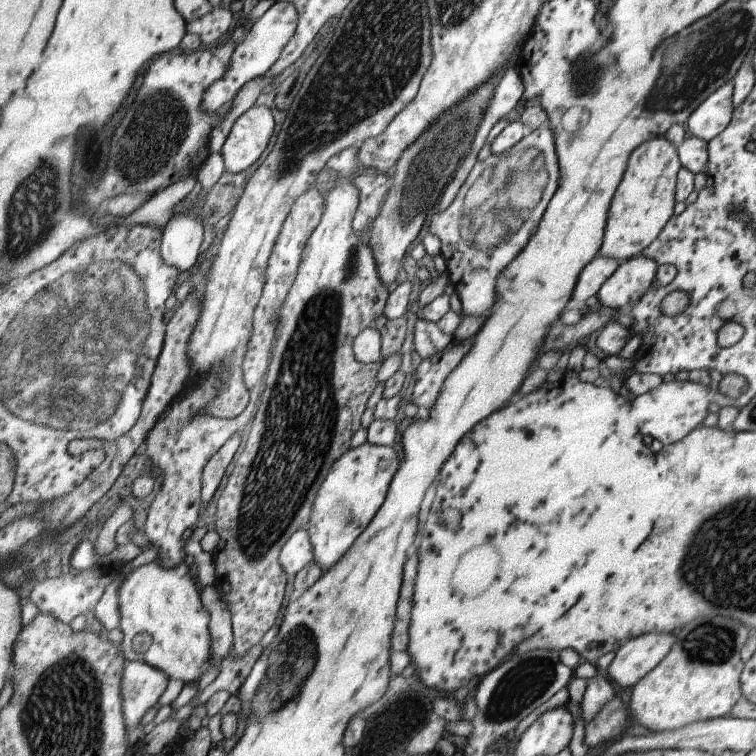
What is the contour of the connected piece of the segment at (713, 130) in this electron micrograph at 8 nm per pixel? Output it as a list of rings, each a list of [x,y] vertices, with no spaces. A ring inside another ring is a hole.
[[[731,81],[716,90],[690,116],[688,130],[693,136],[711,142],[734,120],[734,109],[734,81]]]

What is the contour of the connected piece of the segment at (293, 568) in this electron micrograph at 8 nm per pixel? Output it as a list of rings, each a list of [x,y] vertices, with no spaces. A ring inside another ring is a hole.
[[[308,528],[299,529],[283,547],[280,562],[289,573],[296,575],[314,561],[314,546]]]

